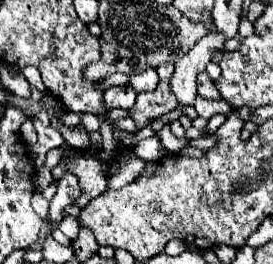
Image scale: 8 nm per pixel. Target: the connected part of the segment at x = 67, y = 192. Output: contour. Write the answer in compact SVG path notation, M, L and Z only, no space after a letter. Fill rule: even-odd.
M65 175L63 179L57 181L57 193L51 199L51 207L49 207L49 229L55 229L59 225L59 221L63 219L61 217L63 207L71 205L79 195L81 195L81 191L79 191L73 175Z

